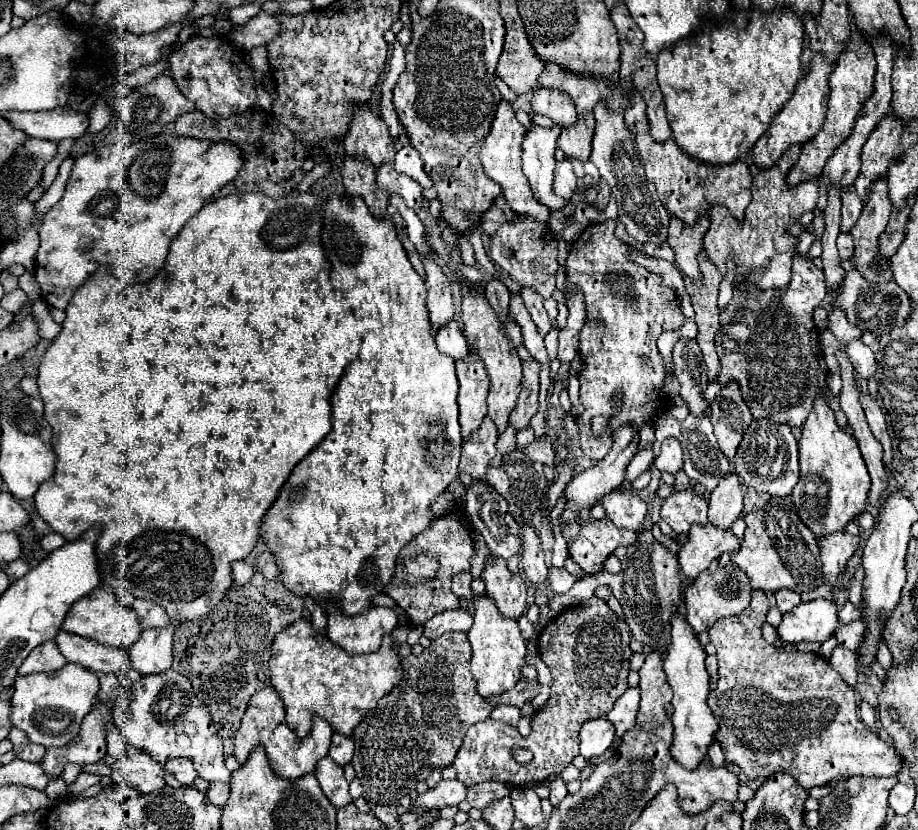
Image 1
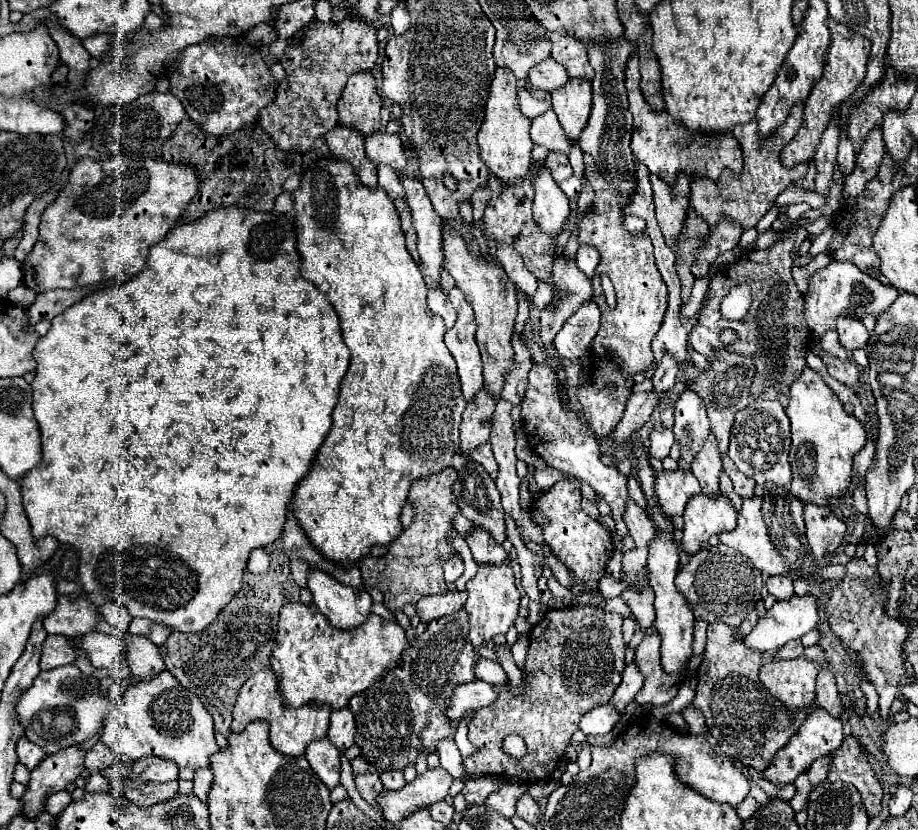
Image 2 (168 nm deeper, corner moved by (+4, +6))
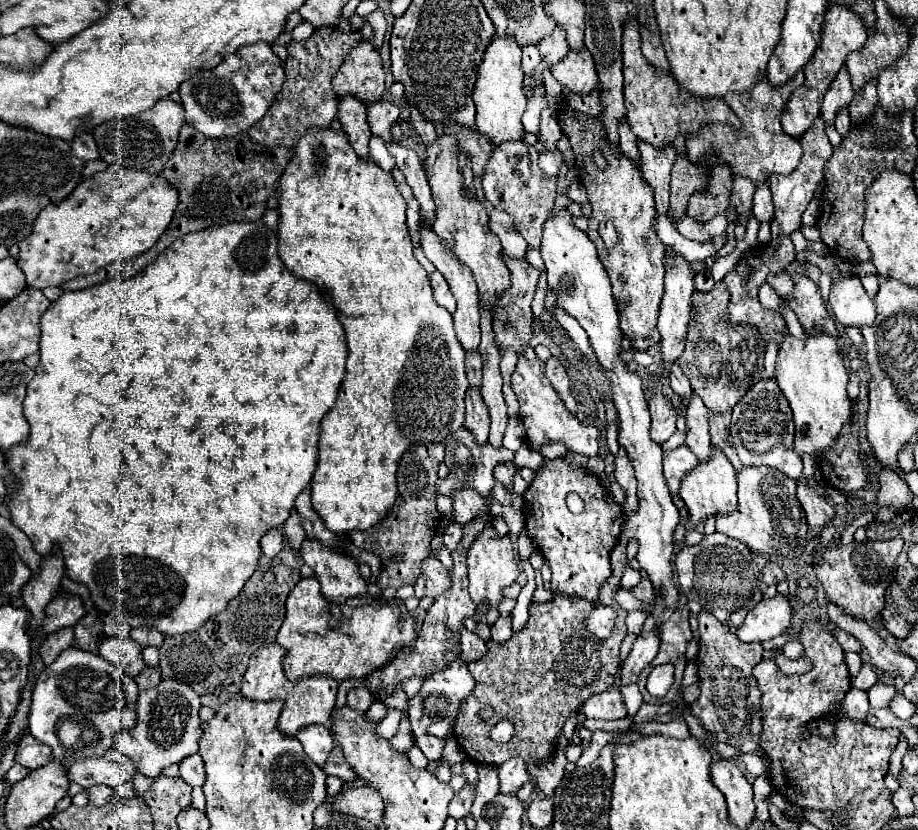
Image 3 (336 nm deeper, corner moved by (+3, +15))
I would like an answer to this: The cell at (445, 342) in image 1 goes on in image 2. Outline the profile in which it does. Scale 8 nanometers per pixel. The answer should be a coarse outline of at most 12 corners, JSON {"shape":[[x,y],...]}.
{"shape":[[428,291],[428,307],[444,319],[456,323],[456,311],[444,291]]}

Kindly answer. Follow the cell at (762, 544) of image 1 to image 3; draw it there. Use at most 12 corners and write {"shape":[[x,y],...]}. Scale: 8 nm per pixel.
{"shape":[[739,472],[739,504],[717,532],[777,556],[791,590],[811,578],[797,480]]}

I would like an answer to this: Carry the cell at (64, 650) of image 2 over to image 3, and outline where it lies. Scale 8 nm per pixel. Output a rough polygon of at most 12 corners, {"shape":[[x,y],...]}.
{"shape":[[73,628],[49,634],[39,650],[49,666],[73,646]]}

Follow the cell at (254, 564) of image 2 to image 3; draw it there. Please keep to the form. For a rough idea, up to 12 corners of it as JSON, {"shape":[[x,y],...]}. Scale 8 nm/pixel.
{"shape":[[269,530],[261,550],[273,558],[283,550],[283,530]]}

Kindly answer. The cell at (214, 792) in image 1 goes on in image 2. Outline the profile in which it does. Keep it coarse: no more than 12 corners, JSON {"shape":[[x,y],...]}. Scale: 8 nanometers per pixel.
{"shape":[[198,769],[194,777],[194,795],[208,799],[212,769]]}

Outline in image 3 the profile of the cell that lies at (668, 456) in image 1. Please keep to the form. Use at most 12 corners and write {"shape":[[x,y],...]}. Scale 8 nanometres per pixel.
{"shape":[[667,396],[649,398],[651,440],[663,444],[675,432],[677,410]]}

